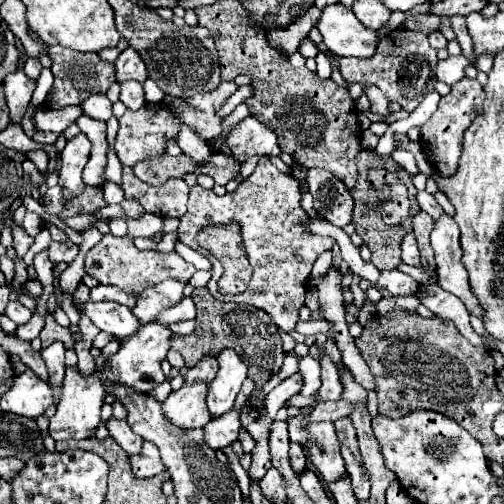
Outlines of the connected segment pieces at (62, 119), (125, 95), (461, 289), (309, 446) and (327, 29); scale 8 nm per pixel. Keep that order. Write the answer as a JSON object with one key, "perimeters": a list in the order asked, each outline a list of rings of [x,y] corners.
{"perimeters":[[[[80,105],[62,107],[62,109],[42,107],[42,109],[38,109],[36,115],[34,115],[36,131],[40,131],[40,133],[46,133],[46,131],[62,133],[62,131],[64,131],[66,127],[70,127],[80,115],[82,115],[82,107],[80,107]]],[[[132,81],[122,83],[122,85],[120,85],[120,101],[122,101],[128,109],[132,109],[132,111],[140,109],[140,107],[146,103],[142,83],[132,83]]],[[[442,215],[436,221],[436,227],[432,231],[432,251],[436,255],[436,273],[438,273],[438,285],[456,295],[468,309],[470,315],[482,319],[484,311],[470,291],[468,273],[462,263],[462,249],[460,249],[460,231],[452,217]]],[[[302,409],[302,415],[288,421],[290,441],[300,443],[304,447],[306,457],[310,463],[320,471],[324,481],[332,483],[346,475],[344,459],[340,455],[340,443],[336,439],[336,431],[332,423],[314,423],[314,425],[300,425],[300,421],[312,409]]],[[[342,3],[324,7],[316,27],[324,37],[324,45],[340,57],[372,57],[380,41],[378,31],[364,27]]]]}

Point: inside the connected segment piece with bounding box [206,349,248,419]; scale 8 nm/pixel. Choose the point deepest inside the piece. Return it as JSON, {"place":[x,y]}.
{"place":[223,390]}

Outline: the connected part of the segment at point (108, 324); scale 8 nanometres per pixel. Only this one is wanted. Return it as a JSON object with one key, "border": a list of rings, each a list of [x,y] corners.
{"border":[[[72,297],[72,305],[82,311],[100,331],[112,333],[114,337],[128,337],[140,329],[140,323],[134,317],[132,309],[120,303],[94,303],[90,299],[86,303],[76,303],[76,299]]]}

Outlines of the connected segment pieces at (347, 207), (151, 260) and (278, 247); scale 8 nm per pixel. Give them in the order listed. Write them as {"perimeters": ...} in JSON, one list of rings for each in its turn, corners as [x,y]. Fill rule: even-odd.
{"perimeters":[[[[324,169],[308,171],[308,191],[314,197],[314,209],[320,217],[336,227],[344,227],[352,219],[354,199],[332,173]]],[[[104,235],[102,241],[92,247],[86,253],[86,273],[96,277],[102,285],[114,285],[120,287],[122,291],[140,293],[142,289],[150,285],[158,285],[164,279],[180,279],[180,283],[188,283],[190,277],[194,275],[194,265],[186,263],[178,253],[158,253],[158,251],[138,251],[132,243],[130,237],[114,237],[114,235]]],[[[260,157],[256,171],[246,181],[242,181],[234,193],[226,193],[224,197],[218,197],[212,189],[204,189],[200,185],[194,187],[190,191],[188,211],[180,217],[180,227],[178,227],[178,239],[184,245],[188,245],[194,251],[208,257],[208,261],[212,263],[212,279],[208,281],[208,289],[210,289],[212,297],[216,297],[218,301],[254,305],[254,307],[266,311],[284,333],[294,331],[296,323],[300,321],[298,311],[304,305],[304,297],[308,291],[306,283],[312,273],[314,261],[324,251],[330,251],[336,243],[332,237],[312,235],[302,227],[302,223],[308,219],[308,215],[300,207],[300,197],[302,197],[302,191],[298,187],[298,181],[292,175],[280,173],[270,163],[268,157]],[[230,221],[238,221],[242,227],[244,247],[250,257],[250,265],[254,267],[254,275],[244,293],[226,297],[218,291],[220,261],[214,259],[202,247],[198,247],[196,233],[198,233],[198,229],[202,229],[206,225],[230,223]]]]}

